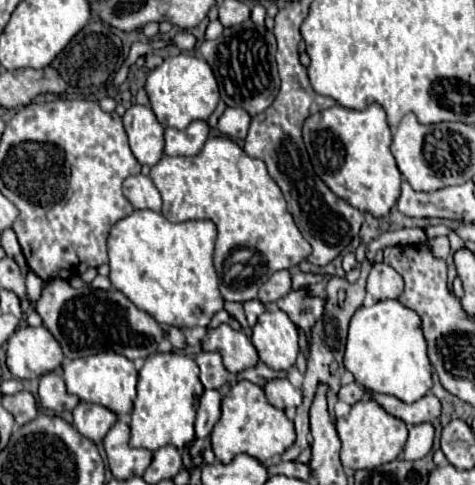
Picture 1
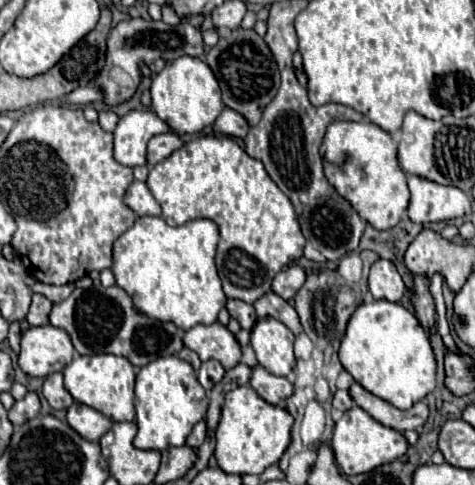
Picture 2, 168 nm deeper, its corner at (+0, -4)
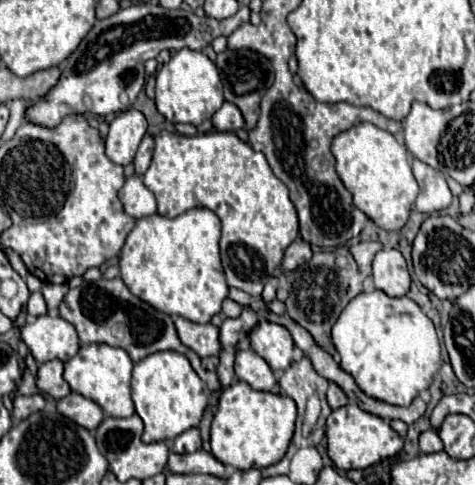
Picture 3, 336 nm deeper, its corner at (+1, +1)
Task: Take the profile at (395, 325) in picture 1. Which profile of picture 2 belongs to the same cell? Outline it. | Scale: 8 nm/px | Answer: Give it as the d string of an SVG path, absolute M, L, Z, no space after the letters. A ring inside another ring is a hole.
M373 300L361 304L347 326L339 348L343 368L371 394L383 398L399 410L409 410L435 388L435 356L429 334L411 310L399 302Z

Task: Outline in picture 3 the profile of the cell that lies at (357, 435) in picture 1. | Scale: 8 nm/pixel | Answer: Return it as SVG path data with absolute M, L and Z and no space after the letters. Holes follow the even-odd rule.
M344 405L344 409L336 409L326 419L326 439L328 439L328 457L338 469L366 469L382 459L394 457L402 449L400 435L380 417L362 411L358 405Z

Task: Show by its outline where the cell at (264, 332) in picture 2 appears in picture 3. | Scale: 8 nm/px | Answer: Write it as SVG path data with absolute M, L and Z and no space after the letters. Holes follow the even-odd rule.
M260 323L250 333L252 349L272 367L272 371L284 371L292 363L294 341L288 329L276 323Z

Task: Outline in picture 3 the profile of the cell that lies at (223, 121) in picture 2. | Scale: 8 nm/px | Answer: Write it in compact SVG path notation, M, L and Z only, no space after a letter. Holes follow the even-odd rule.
M224 103L212 117L212 123L218 131L238 131L244 127L244 117L240 109L232 103Z

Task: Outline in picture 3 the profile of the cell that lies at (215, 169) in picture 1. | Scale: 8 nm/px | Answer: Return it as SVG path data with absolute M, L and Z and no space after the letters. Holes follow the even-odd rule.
M160 131L154 135L154 153L148 171L144 173L144 185L156 195L158 213L164 217L178 217L194 207L208 207L222 221L222 239L220 253L222 265L226 271L226 281L230 287L236 287L248 295L258 297L268 281L266 275L272 275L282 261L284 249L298 237L298 217L290 201L288 187L272 173L266 157L254 151L248 143L240 141L236 133L204 133L204 135L180 135L170 131Z

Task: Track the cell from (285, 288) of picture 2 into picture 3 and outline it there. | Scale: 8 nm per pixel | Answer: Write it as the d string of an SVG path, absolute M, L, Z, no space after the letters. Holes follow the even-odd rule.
M294 239L292 245L288 245L288 249L284 251L284 269L296 269L304 261L308 261L308 257L312 257L310 243L306 243L304 239Z

